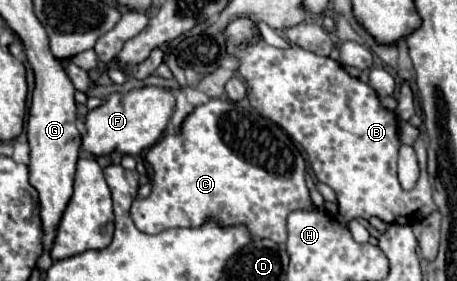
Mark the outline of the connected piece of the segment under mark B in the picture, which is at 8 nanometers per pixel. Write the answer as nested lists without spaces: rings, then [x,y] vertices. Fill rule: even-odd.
[[[239,17],[225,27],[227,53],[237,59],[239,63],[237,73],[251,89],[249,101],[263,117],[277,123],[283,131],[287,131],[292,141],[305,149],[305,153],[309,155],[309,163],[315,171],[315,177],[321,183],[327,183],[331,189],[335,189],[339,213],[347,221],[359,219],[359,217],[361,219],[379,217],[385,223],[413,225],[415,221],[421,221],[423,217],[437,211],[437,205],[431,195],[431,183],[427,185],[427,135],[425,133],[419,133],[419,137],[413,143],[415,153],[419,157],[419,167],[421,167],[419,187],[405,191],[397,181],[397,151],[401,147],[399,121],[393,111],[387,111],[379,103],[375,89],[363,83],[361,79],[347,75],[343,65],[333,61],[331,57],[315,55],[307,49],[299,49],[299,45],[289,45],[287,49],[271,47],[263,41],[263,37],[259,37],[259,41],[253,43],[255,31],[257,31],[257,25],[247,17]]]

